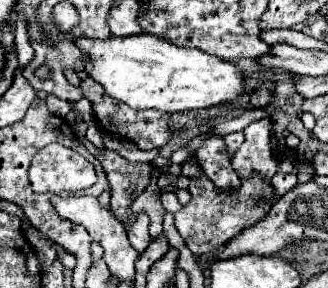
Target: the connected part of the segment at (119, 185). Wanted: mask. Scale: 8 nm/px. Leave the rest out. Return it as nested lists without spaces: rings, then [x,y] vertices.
[[[68,102],[70,104],[70,108],[72,108],[72,112],[76,114],[76,122],[74,124],[70,124],[70,128],[72,128],[72,132],[74,132],[74,136],[86,146],[86,150],[94,156],[94,158],[98,158],[100,160],[100,164],[102,164],[102,168],[104,168],[104,172],[106,172],[106,178],[108,178],[108,184],[110,184],[110,212],[124,224],[124,228],[126,230],[130,230],[132,228],[132,224],[136,222],[136,212],[132,212],[130,210],[130,204],[134,202],[134,198],[136,196],[140,196],[142,192],[144,192],[144,188],[148,186],[148,182],[150,182],[150,172],[152,172],[152,166],[150,164],[144,164],[144,162],[130,162],[130,160],[126,160],[126,158],[122,158],[118,152],[114,152],[114,150],[108,150],[108,148],[102,148],[102,150],[98,150],[90,140],[86,140],[84,136],[78,136],[76,134],[76,124],[80,124],[82,122],[82,116],[80,116],[80,112],[74,108],[74,102]]]

